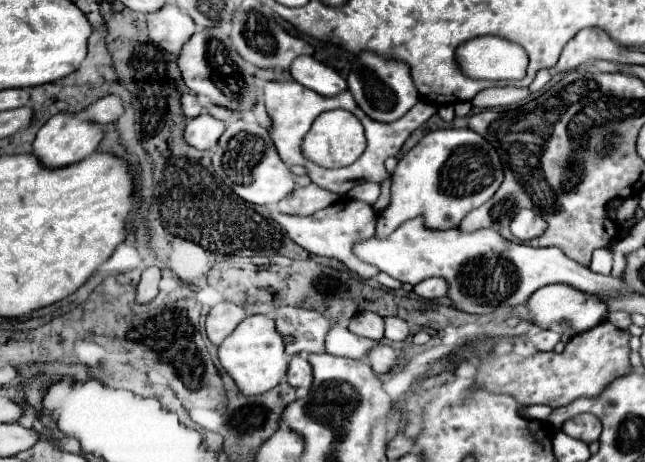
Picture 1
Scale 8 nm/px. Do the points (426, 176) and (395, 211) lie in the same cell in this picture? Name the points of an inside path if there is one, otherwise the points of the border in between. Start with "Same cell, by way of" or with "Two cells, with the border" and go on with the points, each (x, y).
Same cell, by way of (405, 194)

